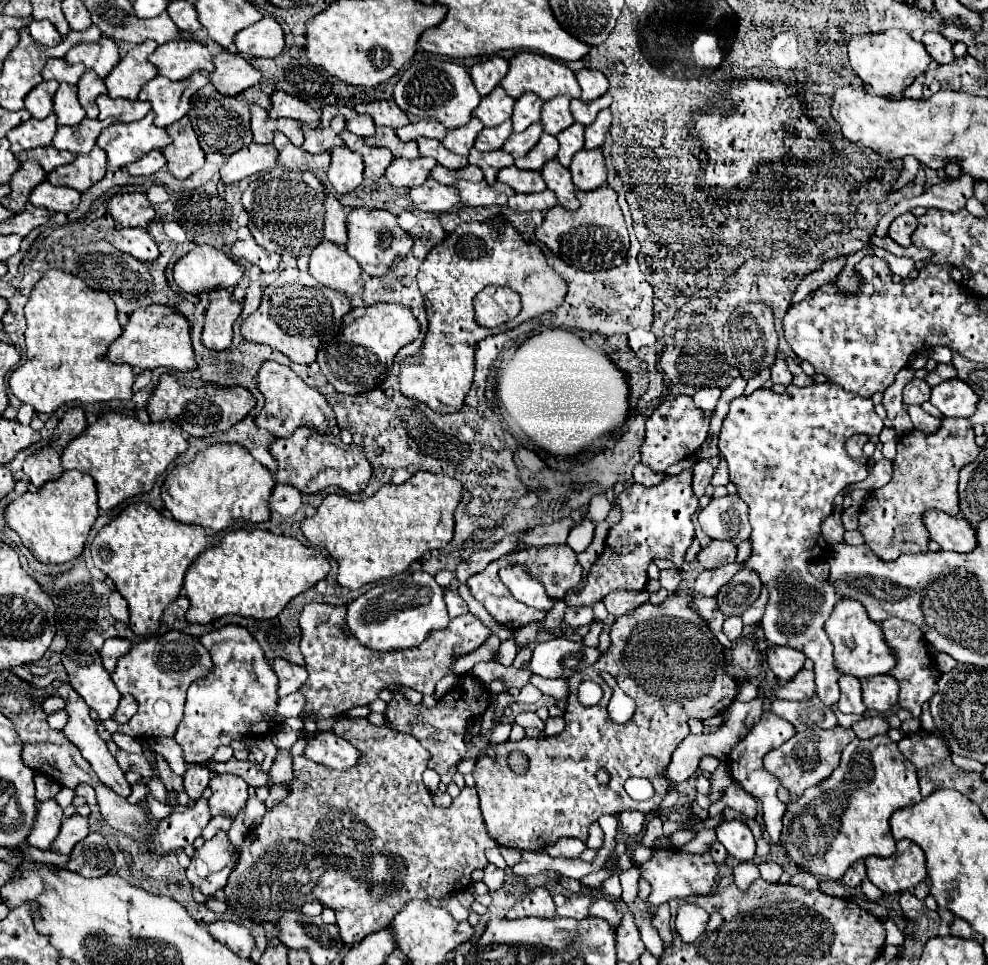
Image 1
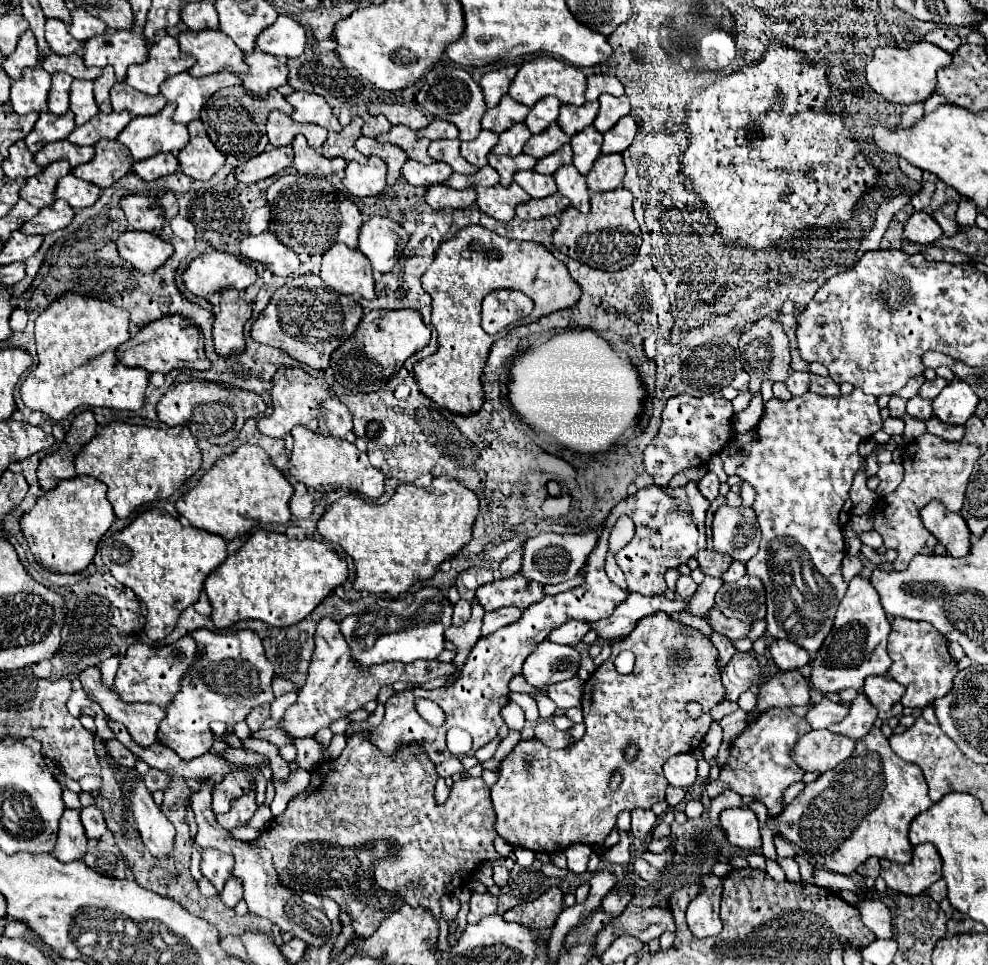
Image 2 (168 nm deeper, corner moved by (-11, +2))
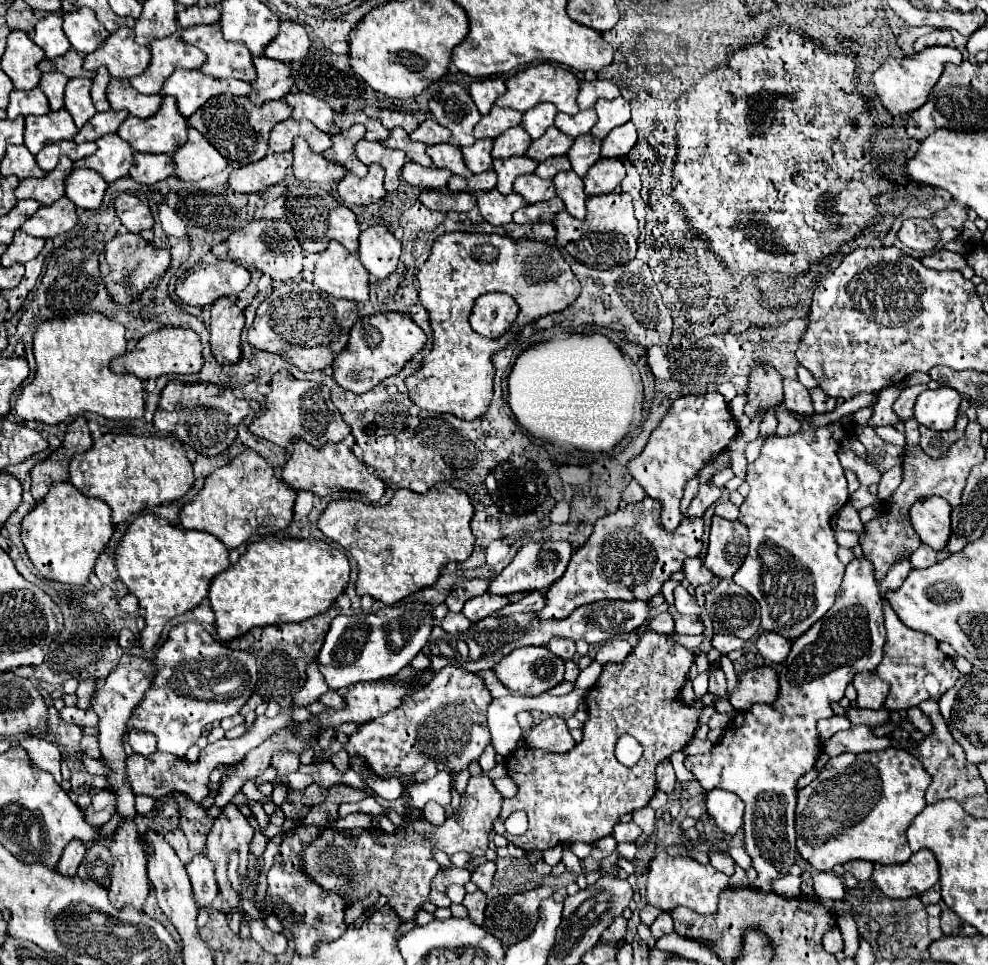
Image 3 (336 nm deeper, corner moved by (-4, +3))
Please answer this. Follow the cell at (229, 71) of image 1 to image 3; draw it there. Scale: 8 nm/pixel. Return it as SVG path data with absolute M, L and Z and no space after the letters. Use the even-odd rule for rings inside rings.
M254 57L254 67L258 77L254 81L254 93L250 97L258 97L260 101L282 99L294 85L290 67L282 61L274 61L268 57Z

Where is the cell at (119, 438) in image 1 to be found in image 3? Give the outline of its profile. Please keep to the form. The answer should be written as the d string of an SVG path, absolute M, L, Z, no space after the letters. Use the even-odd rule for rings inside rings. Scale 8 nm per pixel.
M104 433L98 441L94 441L92 449L86 453L76 453L70 461L70 483L90 497L100 497L112 509L112 521L122 523L132 513L142 511L144 507L156 507L174 499L180 499L194 483L192 463L186 457L182 441L178 437L138 437L138 435L120 435L120 433Z

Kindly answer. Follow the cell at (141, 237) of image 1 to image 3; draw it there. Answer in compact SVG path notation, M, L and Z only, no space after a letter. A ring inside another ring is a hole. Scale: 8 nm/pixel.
M124 233L124 235L116 235L112 241L106 243L102 261L104 261L104 265L100 265L100 275L104 277L108 291L112 293L114 301L118 301L120 305L128 305L154 279L164 275L164 271L170 265L170 255L166 249L158 249L152 243L144 241L140 235Z

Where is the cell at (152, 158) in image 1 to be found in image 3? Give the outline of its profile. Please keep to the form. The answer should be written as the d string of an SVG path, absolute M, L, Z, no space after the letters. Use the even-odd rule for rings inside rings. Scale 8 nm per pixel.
M134 153L134 163L130 167L130 177L138 183L158 183L174 173L174 161L170 155L150 155Z

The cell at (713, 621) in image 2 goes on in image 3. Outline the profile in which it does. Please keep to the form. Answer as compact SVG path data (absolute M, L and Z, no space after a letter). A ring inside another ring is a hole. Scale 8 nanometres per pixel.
M670 605L668 607L670 611L674 611L676 615L674 615L674 619L676 619L676 633L678 635L702 635L704 633L704 623L700 621L700 617L686 617L686 615L682 615L682 613L678 613L676 609L674 609L674 605Z

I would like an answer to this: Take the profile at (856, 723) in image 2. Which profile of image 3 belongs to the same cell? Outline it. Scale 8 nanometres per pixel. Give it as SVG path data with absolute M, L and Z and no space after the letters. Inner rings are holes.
M860 725L860 727L850 727L846 731L838 731L828 745L824 747L824 751L830 757L836 757L840 753L864 753L864 751L876 751L876 749L886 749L890 747L890 741L886 737L876 737L874 729L870 729L868 725Z

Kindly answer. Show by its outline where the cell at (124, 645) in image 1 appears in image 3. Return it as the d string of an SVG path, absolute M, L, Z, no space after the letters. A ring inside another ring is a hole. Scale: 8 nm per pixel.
M88 677L88 679L80 681L78 691L76 691L76 695L78 695L78 707L80 709L86 709L86 707L90 709L90 697L94 695L96 685L98 685L98 679L94 679L94 677Z

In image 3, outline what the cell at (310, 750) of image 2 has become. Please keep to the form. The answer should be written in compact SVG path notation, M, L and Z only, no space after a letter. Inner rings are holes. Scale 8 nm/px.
M274 753L272 765L276 767L278 775L286 777L288 773L298 771L298 767L300 767L300 757L298 757L296 753Z

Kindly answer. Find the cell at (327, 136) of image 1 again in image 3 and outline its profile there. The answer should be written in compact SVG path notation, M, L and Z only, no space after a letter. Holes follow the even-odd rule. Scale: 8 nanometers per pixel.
M352 125L350 129L346 129L338 135L332 135L330 137L332 147L328 149L328 153L324 157L328 161L344 165L348 171L354 171L358 177L364 177L368 169L362 161L358 161L358 157L354 153L354 145L356 145L356 141L360 141L364 137L364 133L366 133L364 125Z

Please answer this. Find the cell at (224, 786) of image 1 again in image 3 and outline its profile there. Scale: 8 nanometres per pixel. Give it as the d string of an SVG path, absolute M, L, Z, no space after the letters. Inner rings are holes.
M226 805L222 813L214 819L214 825L208 833L206 843L206 857L216 867L216 881L222 895L222 911L230 913L232 907L238 907L238 893L230 887L230 881L226 877L226 863L228 863L228 851L236 849L240 853L240 869L246 869L248 861L248 843L254 835L254 829L246 821L246 817L240 813L236 805Z

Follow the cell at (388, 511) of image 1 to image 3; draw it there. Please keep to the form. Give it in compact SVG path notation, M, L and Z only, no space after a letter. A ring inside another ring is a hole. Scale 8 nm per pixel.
M434 487L434 489L430 489L428 493L414 493L414 491L410 491L410 489L398 489L398 491L392 495L390 503L384 505L384 507L380 507L380 505L366 505L366 503L356 501L356 499L330 501L328 507L324 509L324 513L322 513L320 519L318 519L318 529L320 529L326 537L330 537L330 539L336 541L338 545L342 545L344 551L348 551L348 553L354 557L354 561L358 563L358 581L356 581L356 587L354 587L354 589L356 589L356 595L360 595L360 597L362 597L362 595L370 595L372 599L378 599L378 601L382 601L384 605L394 605L394 603L398 603L400 599L412 595L414 591L418 591L418 589L422 589L422 587L428 587L428 585L434 585L436 579L438 579L440 567L444 567L448 561L464 561L464 559L472 553L472 547L474 547L474 535L472 535L472 531L470 531L472 513L474 513L474 507L472 507L472 503L470 503L470 499L468 499L466 493L442 491L440 487Z

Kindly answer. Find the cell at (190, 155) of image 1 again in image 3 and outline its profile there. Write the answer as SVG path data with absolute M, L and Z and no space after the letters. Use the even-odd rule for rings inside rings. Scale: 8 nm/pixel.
M188 127L188 141L174 151L174 175L182 181L200 181L220 173L228 161L194 129Z

